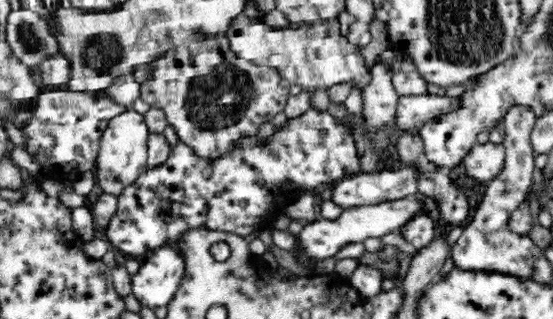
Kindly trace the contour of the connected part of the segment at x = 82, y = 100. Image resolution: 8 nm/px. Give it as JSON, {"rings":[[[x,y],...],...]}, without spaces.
{"rings":[[[54,90],[40,93],[31,105],[32,118],[22,128],[26,150],[32,160],[42,166],[46,178],[56,182],[74,182],[84,172],[94,171],[99,140],[111,118],[128,109],[114,104],[102,92]]]}

